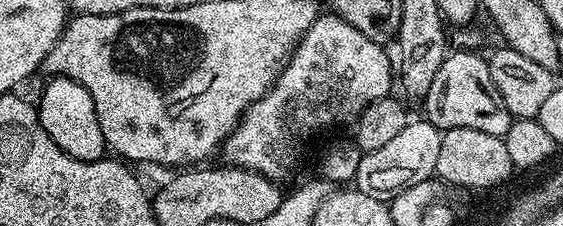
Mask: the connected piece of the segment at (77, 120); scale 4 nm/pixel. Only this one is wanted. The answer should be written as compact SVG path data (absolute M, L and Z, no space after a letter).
M54 76L46 83L36 107L43 131L47 131L47 135L51 135L51 139L67 151L67 155L80 161L99 161L106 156L107 146L103 139L103 127L99 127L99 115L95 115L95 103L82 85L69 77Z

